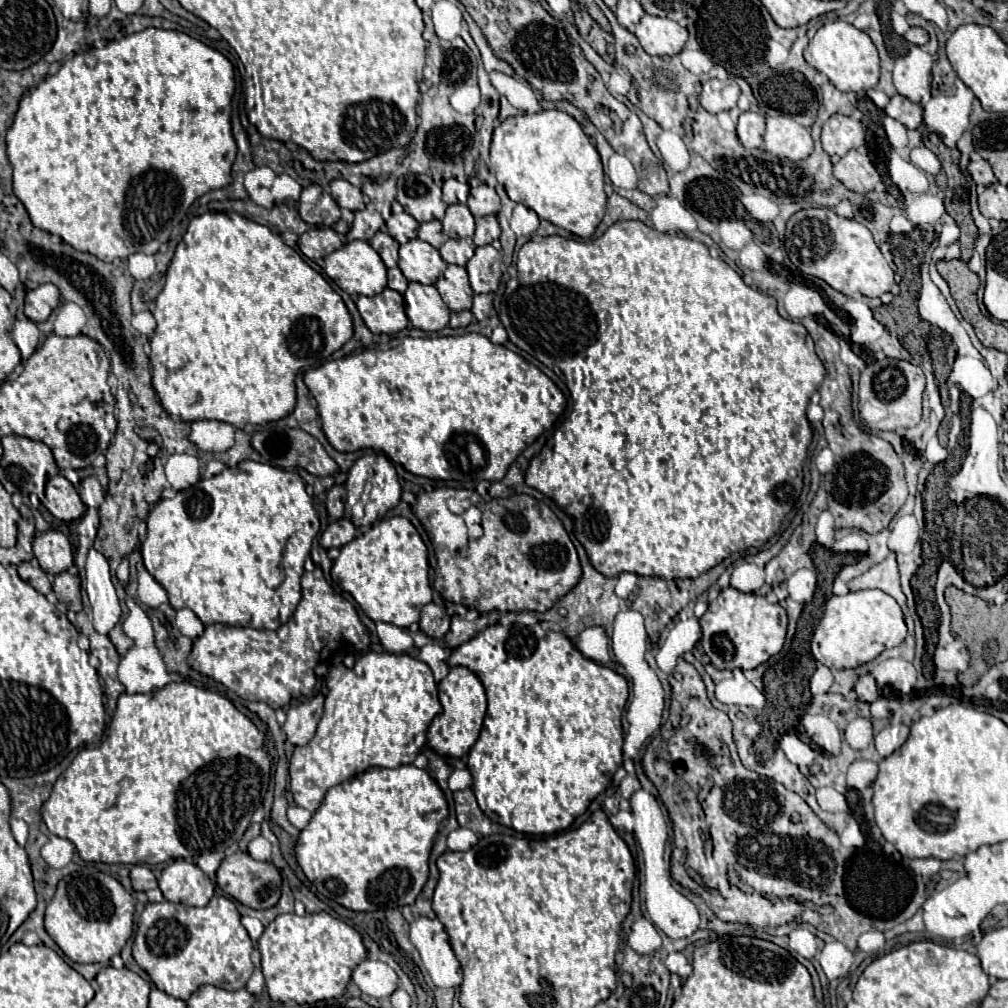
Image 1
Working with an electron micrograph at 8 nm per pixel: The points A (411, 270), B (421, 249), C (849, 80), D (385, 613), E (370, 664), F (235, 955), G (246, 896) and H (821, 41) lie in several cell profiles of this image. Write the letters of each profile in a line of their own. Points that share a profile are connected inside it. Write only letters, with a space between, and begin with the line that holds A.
A B
C H
D
E
F
G

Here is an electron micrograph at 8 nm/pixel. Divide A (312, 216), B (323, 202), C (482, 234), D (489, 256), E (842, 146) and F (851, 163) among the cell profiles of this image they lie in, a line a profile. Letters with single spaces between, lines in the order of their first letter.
A B
C
D
E
F

